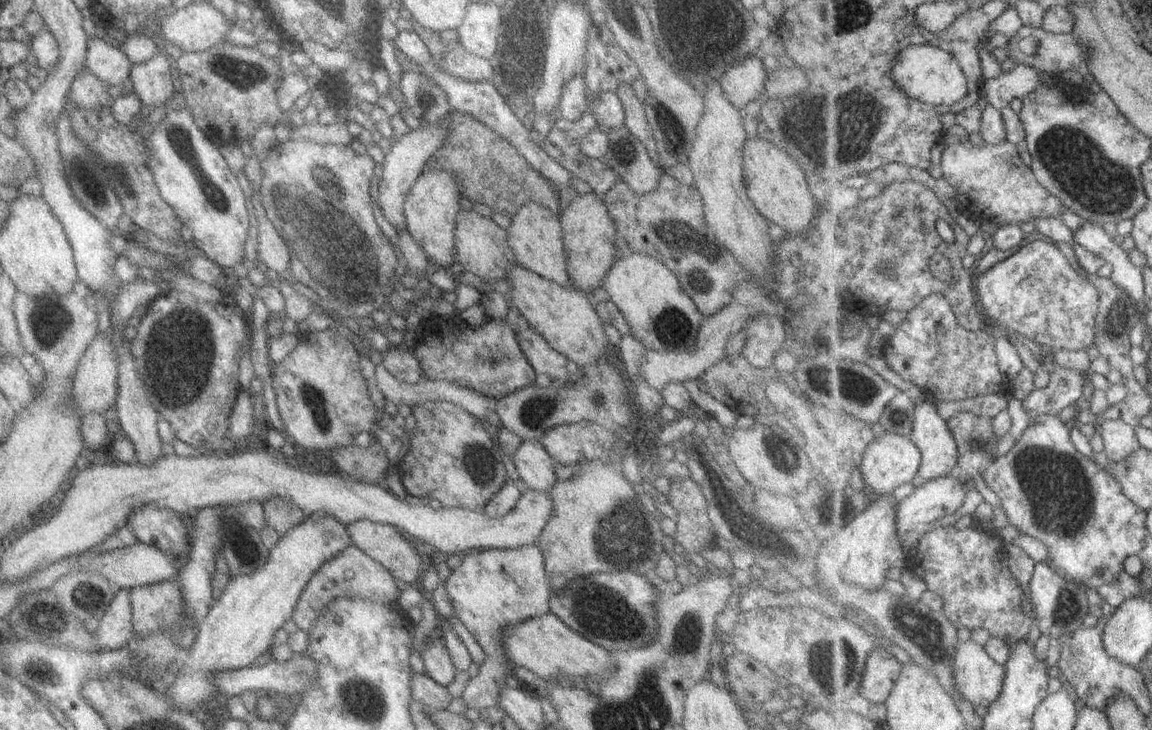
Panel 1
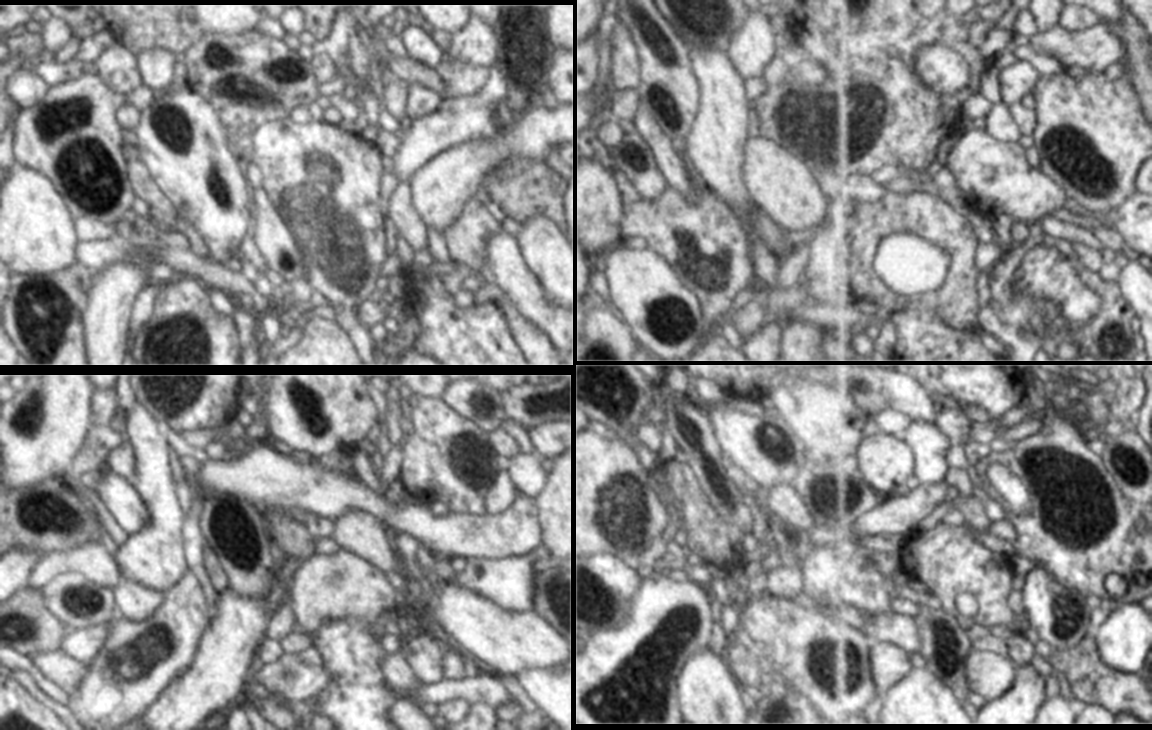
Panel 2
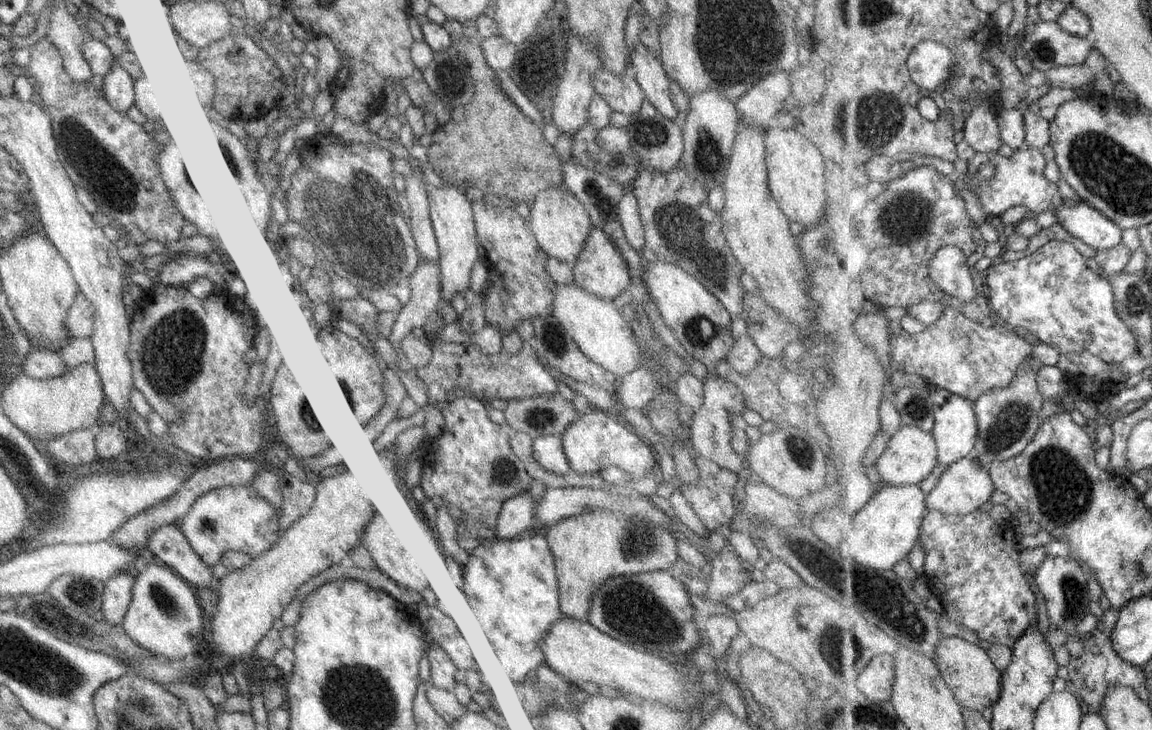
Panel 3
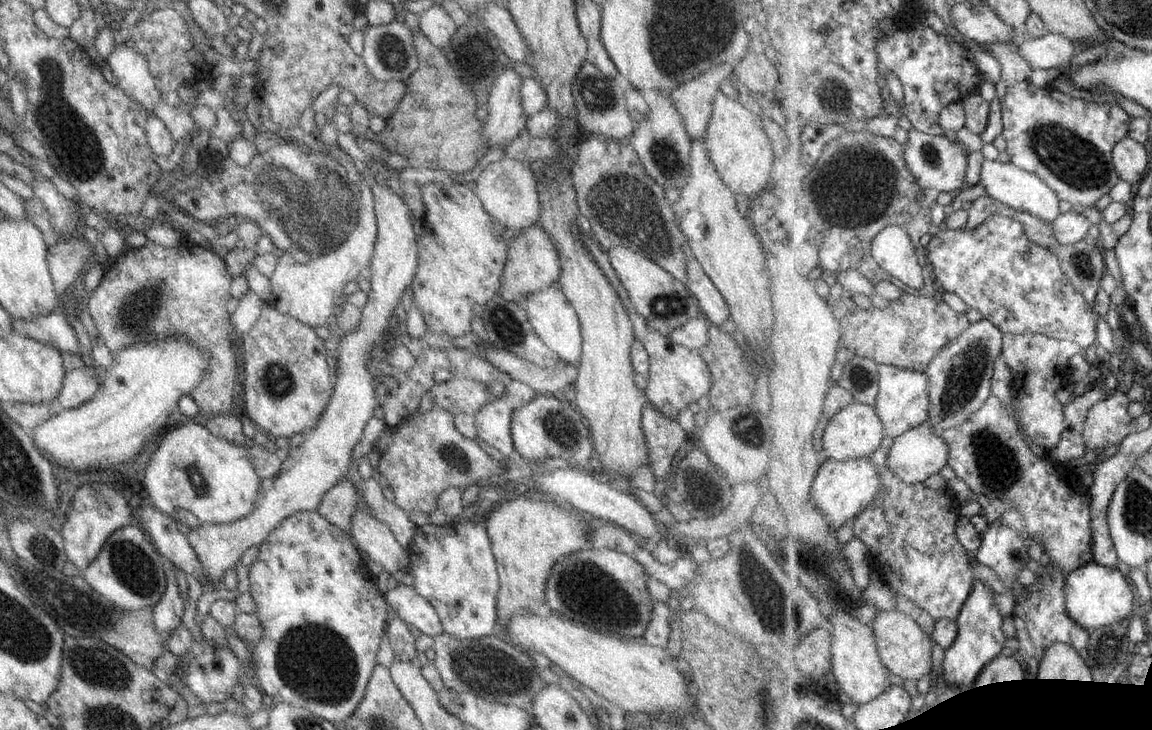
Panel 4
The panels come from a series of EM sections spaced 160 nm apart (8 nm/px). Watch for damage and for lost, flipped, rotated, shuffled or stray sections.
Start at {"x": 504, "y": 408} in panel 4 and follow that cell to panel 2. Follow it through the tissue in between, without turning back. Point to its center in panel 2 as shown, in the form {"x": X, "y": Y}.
{"x": 525, "y": 474}

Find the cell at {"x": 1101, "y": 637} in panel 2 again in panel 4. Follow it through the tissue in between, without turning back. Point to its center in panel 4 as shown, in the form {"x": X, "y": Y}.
{"x": 1098, "y": 596}

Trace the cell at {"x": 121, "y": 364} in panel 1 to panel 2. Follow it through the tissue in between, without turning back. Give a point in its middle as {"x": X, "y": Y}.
{"x": 155, "y": 557}

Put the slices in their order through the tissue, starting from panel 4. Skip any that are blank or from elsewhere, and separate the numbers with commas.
4, 3, 1, 2

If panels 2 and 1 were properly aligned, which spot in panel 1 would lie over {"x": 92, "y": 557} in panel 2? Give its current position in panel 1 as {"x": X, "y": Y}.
{"x": 94, "y": 557}

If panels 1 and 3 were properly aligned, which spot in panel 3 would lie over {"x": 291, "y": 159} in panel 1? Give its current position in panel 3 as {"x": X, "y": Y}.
{"x": 314, "y": 145}

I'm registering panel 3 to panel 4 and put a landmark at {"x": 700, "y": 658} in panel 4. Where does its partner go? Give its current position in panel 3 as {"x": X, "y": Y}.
{"x": 761, "y": 683}

